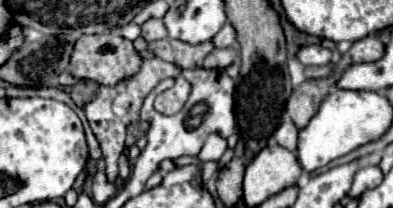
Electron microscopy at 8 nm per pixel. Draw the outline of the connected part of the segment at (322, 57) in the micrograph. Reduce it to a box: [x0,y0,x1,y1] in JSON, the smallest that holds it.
[296,45,332,65]

